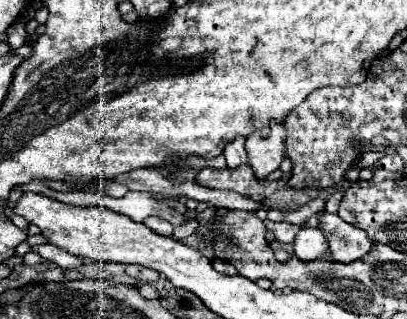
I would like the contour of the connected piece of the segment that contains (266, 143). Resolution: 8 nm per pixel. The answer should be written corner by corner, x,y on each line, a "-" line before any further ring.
269,122
269,136
263,138
259,132
251,134
247,138
247,154
249,154
249,166
253,168
255,176
263,180
267,174
275,172
279,164
285,158
285,140
287,130
281,122

